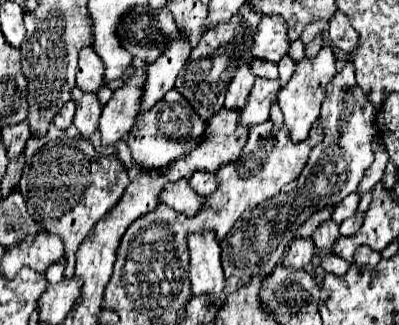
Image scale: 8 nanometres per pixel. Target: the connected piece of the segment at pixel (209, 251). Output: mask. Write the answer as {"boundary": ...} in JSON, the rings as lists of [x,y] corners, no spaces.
{"boundary":[[[212,231],[190,233],[188,249],[192,295],[210,297],[210,307],[220,309],[218,305],[214,305],[214,301],[220,299],[228,281],[220,265],[220,243],[216,241],[216,235]]]}

